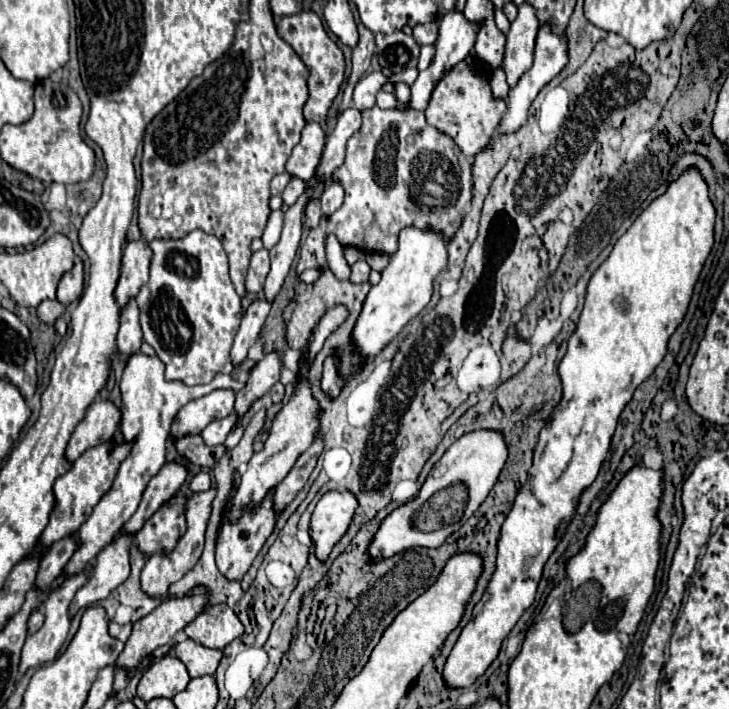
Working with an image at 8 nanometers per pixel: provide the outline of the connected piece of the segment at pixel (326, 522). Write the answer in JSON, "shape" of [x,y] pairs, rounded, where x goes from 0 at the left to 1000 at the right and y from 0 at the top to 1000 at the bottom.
{"shape":[[[447,694],[428,722],[425,736],[425,759],[428,779],[439,793],[450,790],[450,781],[464,767],[464,762],[475,753],[483,725],[491,708],[480,694]]]}

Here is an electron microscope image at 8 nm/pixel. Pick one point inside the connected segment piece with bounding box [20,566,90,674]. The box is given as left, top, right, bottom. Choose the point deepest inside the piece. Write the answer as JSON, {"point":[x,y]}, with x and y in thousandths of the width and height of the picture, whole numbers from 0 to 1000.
{"point":[58,913]}

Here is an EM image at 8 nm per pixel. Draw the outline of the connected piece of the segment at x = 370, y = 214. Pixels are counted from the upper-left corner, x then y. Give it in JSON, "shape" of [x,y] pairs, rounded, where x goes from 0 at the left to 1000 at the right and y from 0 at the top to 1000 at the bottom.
{"shape":[[[519,150],[508,152],[508,155],[499,155],[497,158],[497,181],[480,195],[480,203],[475,206],[475,226],[469,231],[469,237],[464,237],[464,243],[458,243],[458,248],[447,257],[455,257],[455,254],[469,254],[469,262],[475,265],[475,282],[469,288],[466,296],[461,296],[453,310],[461,316],[461,336],[466,339],[469,347],[486,347],[491,353],[508,353],[508,355],[527,355],[527,358],[540,358],[543,350],[546,350],[546,327],[554,322],[554,319],[573,319],[573,322],[601,322],[601,327],[609,327],[620,313],[623,307],[631,302],[631,296],[647,282],[647,245],[645,245],[645,228],[634,220],[631,209],[626,206],[626,200],[604,186],[601,181],[590,178],[584,172],[584,164],[568,152],[535,152],[535,155],[524,155]]]}

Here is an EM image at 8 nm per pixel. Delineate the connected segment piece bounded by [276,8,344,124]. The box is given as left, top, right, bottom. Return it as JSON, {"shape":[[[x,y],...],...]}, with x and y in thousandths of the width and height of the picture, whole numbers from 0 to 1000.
{"shape":[[[414,11],[403,23],[384,23],[379,28],[379,42],[381,42],[381,51],[403,68],[403,73],[412,79],[412,85],[425,99],[425,110],[422,110],[422,133],[425,135],[417,147],[420,172],[444,175],[447,164],[450,164],[450,155],[453,155],[453,150],[455,150],[461,133],[466,130],[469,116],[472,116],[472,79],[469,79],[469,71],[450,54],[439,23],[425,11]]]}

